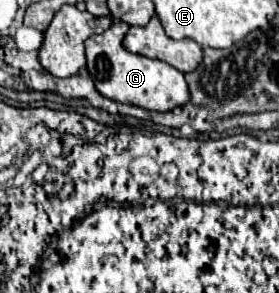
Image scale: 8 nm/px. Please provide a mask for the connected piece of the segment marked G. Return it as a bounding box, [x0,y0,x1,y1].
[85,21,189,111]

